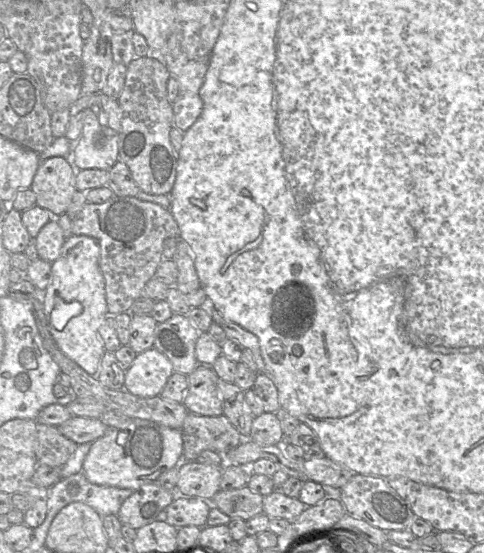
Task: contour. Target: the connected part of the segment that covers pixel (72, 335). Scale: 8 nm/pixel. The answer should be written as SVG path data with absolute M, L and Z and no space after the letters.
M85 235L66 237L59 257L51 263L51 270L52 280L43 292L42 301L50 334L68 358L95 376L106 352L98 331L109 316L98 242Z

